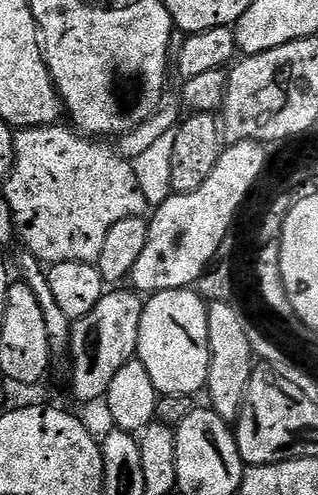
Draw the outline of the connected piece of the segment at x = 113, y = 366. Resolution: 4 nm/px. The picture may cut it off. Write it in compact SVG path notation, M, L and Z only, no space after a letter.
M122 287L103 293L100 303L96 303L88 315L73 322L68 356L74 364L70 373L70 389L76 400L101 402L108 387L112 387L116 371L120 371L124 363L135 360L143 304L143 298L137 292Z

